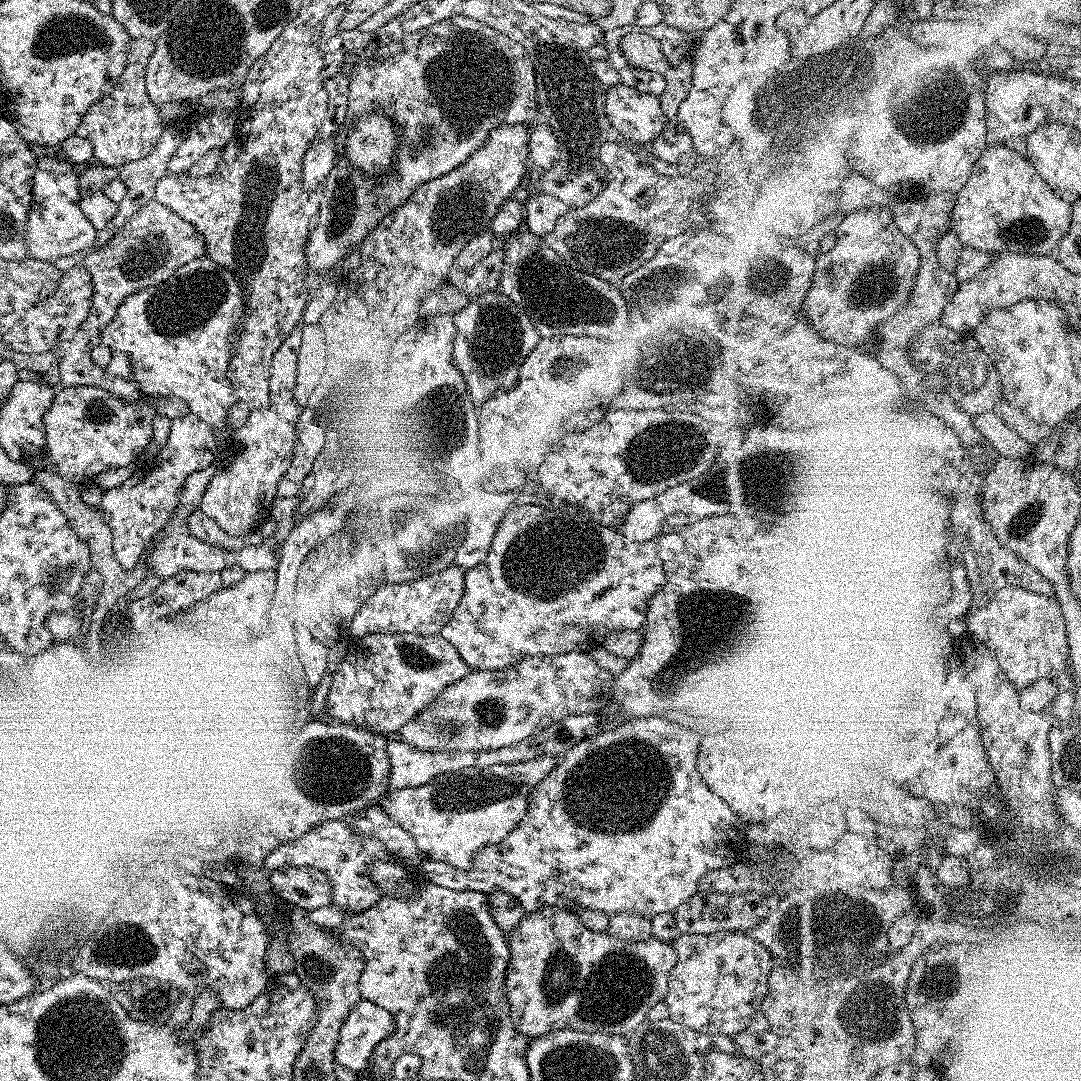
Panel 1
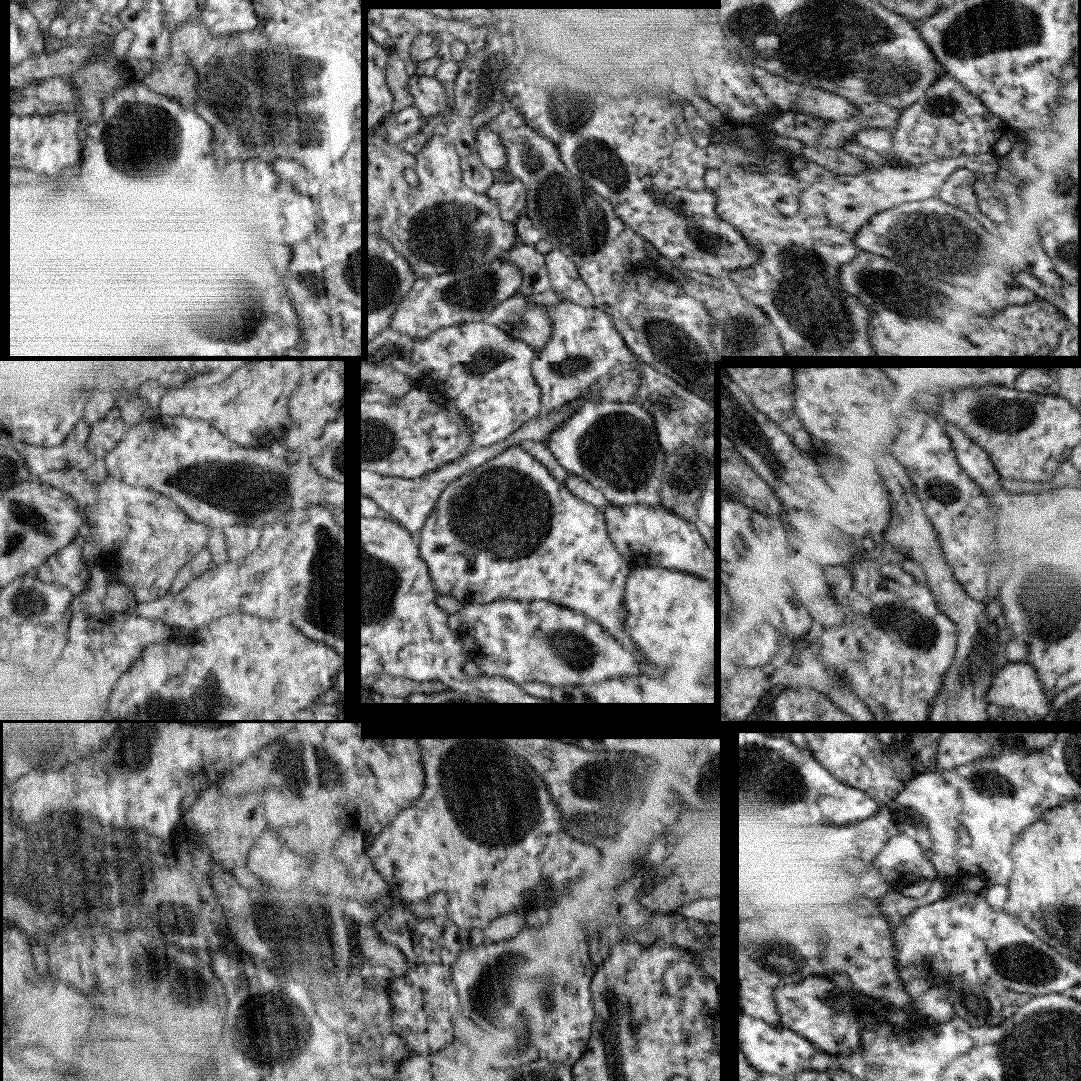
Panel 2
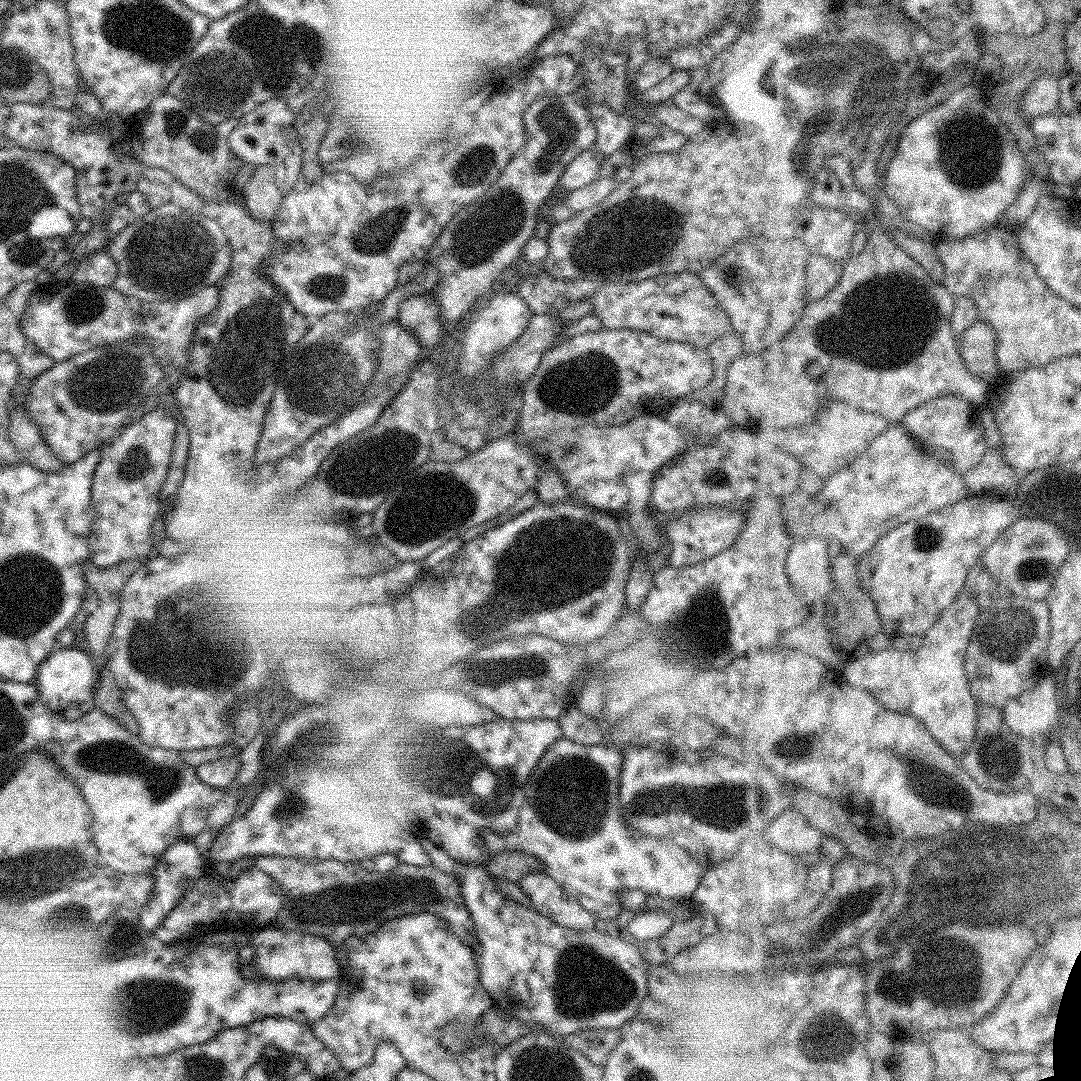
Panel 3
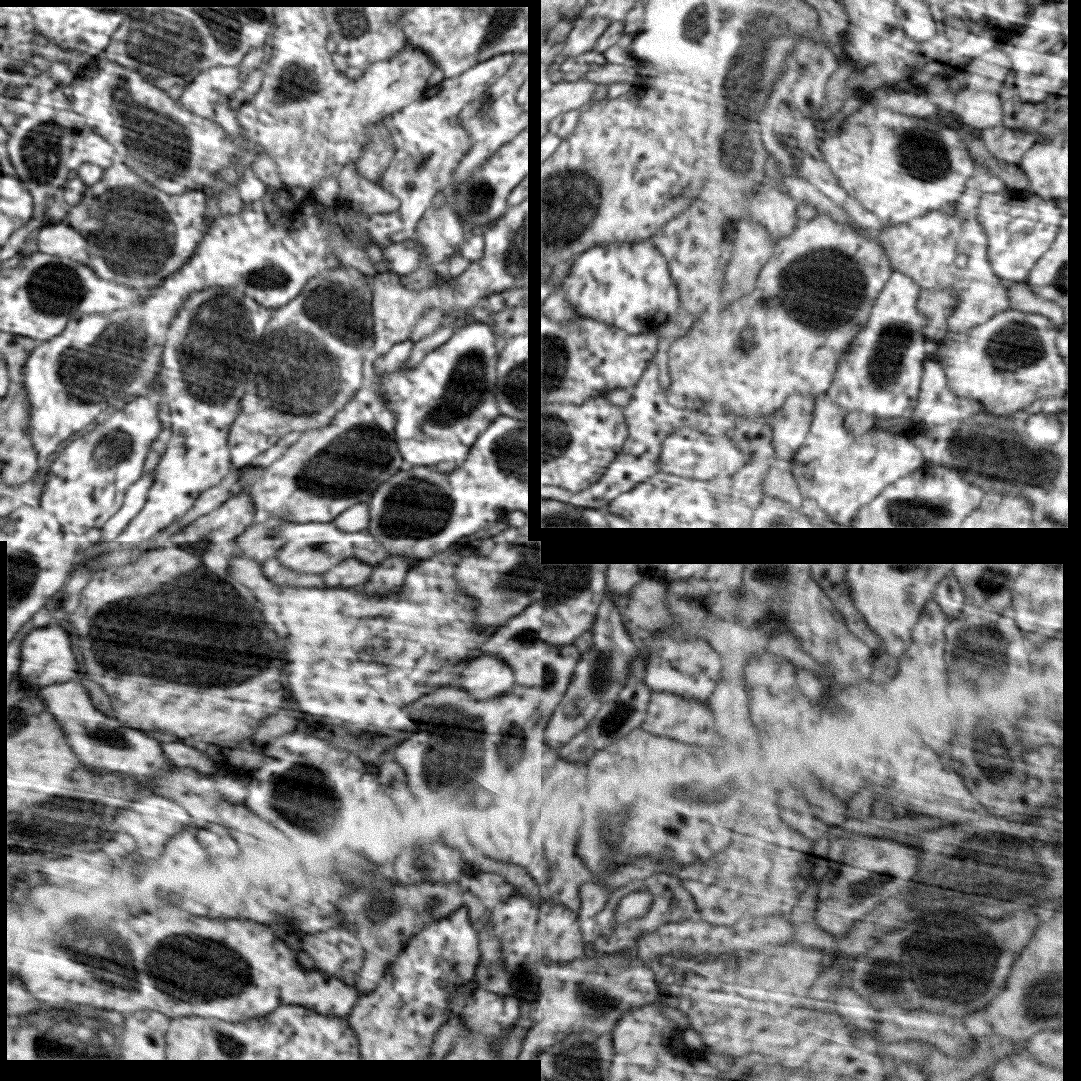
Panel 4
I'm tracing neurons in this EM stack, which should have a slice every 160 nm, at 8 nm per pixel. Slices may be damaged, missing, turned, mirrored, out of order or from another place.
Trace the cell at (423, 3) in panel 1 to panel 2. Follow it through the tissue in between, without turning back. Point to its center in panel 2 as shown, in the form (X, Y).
(493, 55)

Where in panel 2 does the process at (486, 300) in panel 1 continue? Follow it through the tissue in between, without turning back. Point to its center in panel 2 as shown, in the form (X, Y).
(532, 323)

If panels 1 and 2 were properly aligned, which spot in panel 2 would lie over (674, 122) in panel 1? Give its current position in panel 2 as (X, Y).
(395, 107)

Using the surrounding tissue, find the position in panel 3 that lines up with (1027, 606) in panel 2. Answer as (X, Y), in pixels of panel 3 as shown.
(46, 595)

